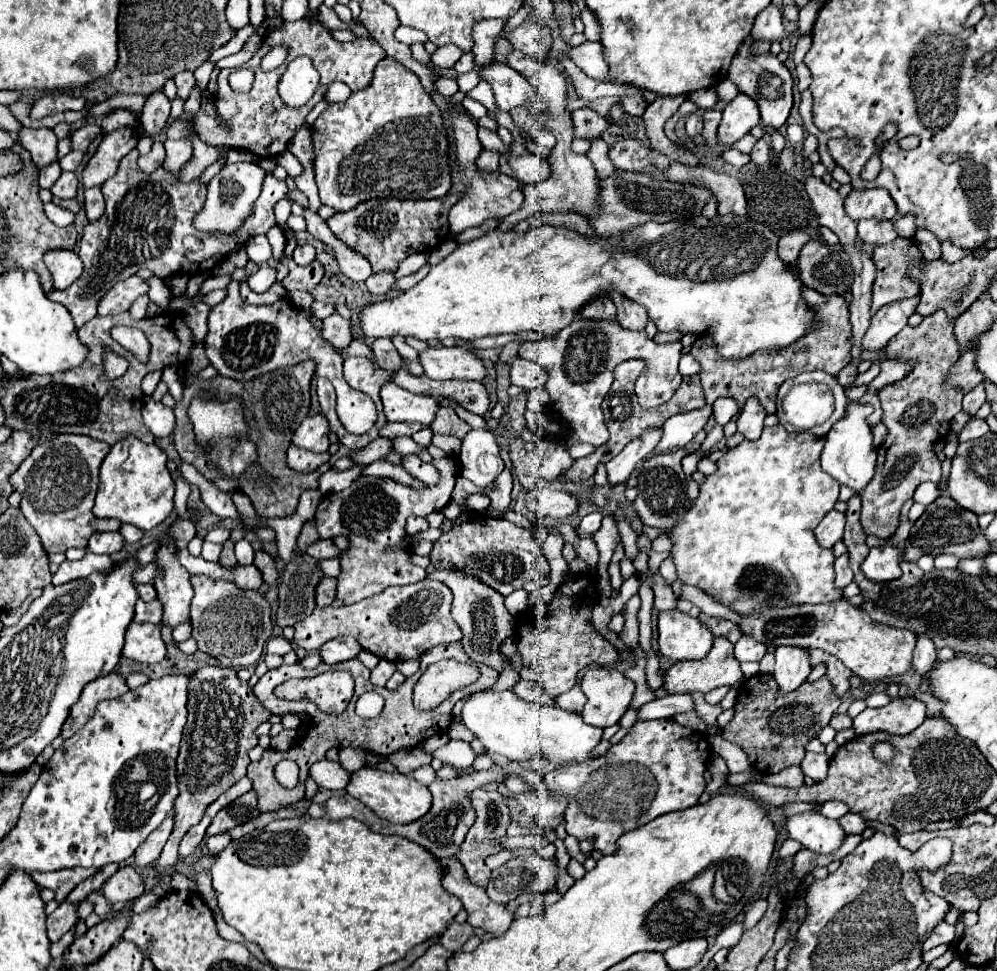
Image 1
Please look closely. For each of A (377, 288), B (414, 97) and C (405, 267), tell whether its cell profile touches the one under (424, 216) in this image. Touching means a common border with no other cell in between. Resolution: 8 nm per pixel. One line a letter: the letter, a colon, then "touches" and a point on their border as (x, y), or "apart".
A: touches (382, 271)
B: touches (391, 198)
C: touches (409, 255)

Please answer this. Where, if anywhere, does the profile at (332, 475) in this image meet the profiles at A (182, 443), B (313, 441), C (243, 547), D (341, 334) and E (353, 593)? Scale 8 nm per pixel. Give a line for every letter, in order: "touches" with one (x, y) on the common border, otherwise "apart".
A: touches (320, 476)
B: apart
C: apart
D: apart
E: touches (345, 488)

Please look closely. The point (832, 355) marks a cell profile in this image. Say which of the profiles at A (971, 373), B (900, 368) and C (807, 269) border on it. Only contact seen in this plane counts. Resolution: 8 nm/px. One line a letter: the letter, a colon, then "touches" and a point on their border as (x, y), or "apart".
A: apart
B: apart
C: touches (821, 292)

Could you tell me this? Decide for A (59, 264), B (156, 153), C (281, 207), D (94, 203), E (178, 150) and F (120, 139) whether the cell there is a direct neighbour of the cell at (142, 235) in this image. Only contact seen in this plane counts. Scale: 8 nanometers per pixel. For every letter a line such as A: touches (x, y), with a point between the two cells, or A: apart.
A: touches (77, 278)
B: touches (144, 170)
C: touches (273, 208)
D: touches (104, 205)
E: touches (169, 170)
F: touches (118, 165)

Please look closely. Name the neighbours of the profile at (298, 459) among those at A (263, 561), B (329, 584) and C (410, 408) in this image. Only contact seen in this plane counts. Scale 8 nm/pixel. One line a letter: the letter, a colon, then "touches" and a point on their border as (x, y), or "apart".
A: apart
B: apart
C: apart

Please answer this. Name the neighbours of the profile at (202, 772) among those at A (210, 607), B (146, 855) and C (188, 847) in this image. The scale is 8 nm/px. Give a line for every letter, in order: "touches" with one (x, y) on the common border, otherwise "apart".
A: touches (227, 667)
B: touches (168, 837)
C: touches (187, 832)

